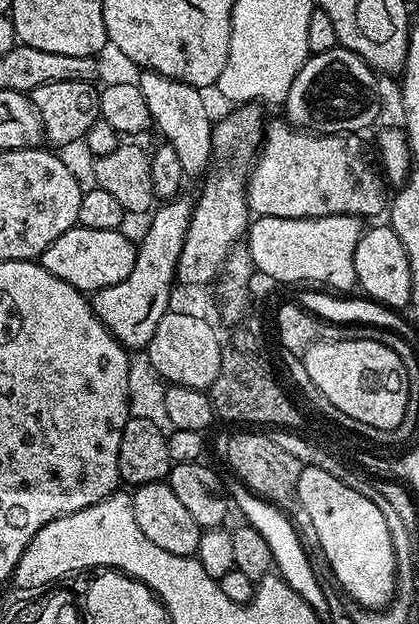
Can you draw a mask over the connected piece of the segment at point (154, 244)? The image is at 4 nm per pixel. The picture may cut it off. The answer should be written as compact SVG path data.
M177 195L171 201L157 204L154 212L147 218L148 230L145 231L144 238L138 241L136 262L130 275L126 275L122 283L114 283L91 294L92 310L129 351L147 350L150 339L154 339L154 331L158 331L158 323L162 323L162 319L170 311L171 305L168 304L172 301L172 285L177 284L176 268L182 255L182 243L186 243L192 207L193 202L187 201L184 195Z

